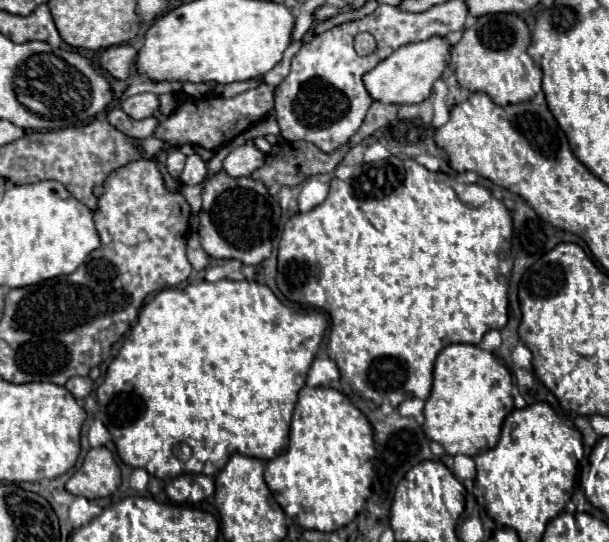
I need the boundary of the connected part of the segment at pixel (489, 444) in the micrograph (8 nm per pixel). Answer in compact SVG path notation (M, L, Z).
M448 345L434 365L434 385L424 407L424 431L450 455L478 455L492 449L500 439L506 415L514 409L512 375L502 361L478 345Z

